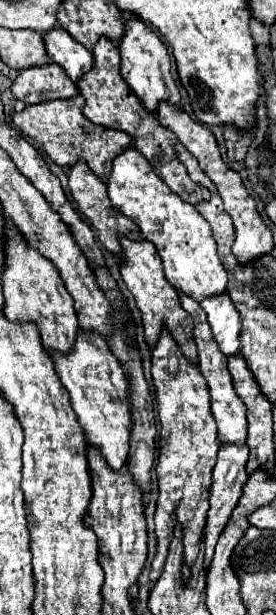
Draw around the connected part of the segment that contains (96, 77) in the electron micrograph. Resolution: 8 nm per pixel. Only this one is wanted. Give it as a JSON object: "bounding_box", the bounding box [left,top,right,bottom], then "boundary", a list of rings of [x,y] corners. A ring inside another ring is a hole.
{"bounding_box":[76,36,200,204],"boundary":[[[102,36],[98,40],[98,44],[94,46],[92,56],[94,56],[92,70],[86,72],[76,82],[80,94],[86,98],[86,104],[82,108],[84,116],[92,124],[100,124],[100,126],[106,126],[106,128],[116,128],[116,130],[128,132],[132,136],[134,146],[138,146],[138,150],[146,156],[146,160],[154,168],[154,172],[168,184],[168,188],[172,192],[176,192],[182,200],[186,200],[190,204],[198,204],[200,202],[200,186],[190,180],[190,176],[186,172],[186,166],[182,162],[178,162],[176,152],[172,148],[172,142],[176,140],[176,136],[170,132],[170,128],[164,128],[152,112],[148,112],[144,108],[144,104],[138,100],[138,96],[122,80],[118,46],[110,38]]]}

